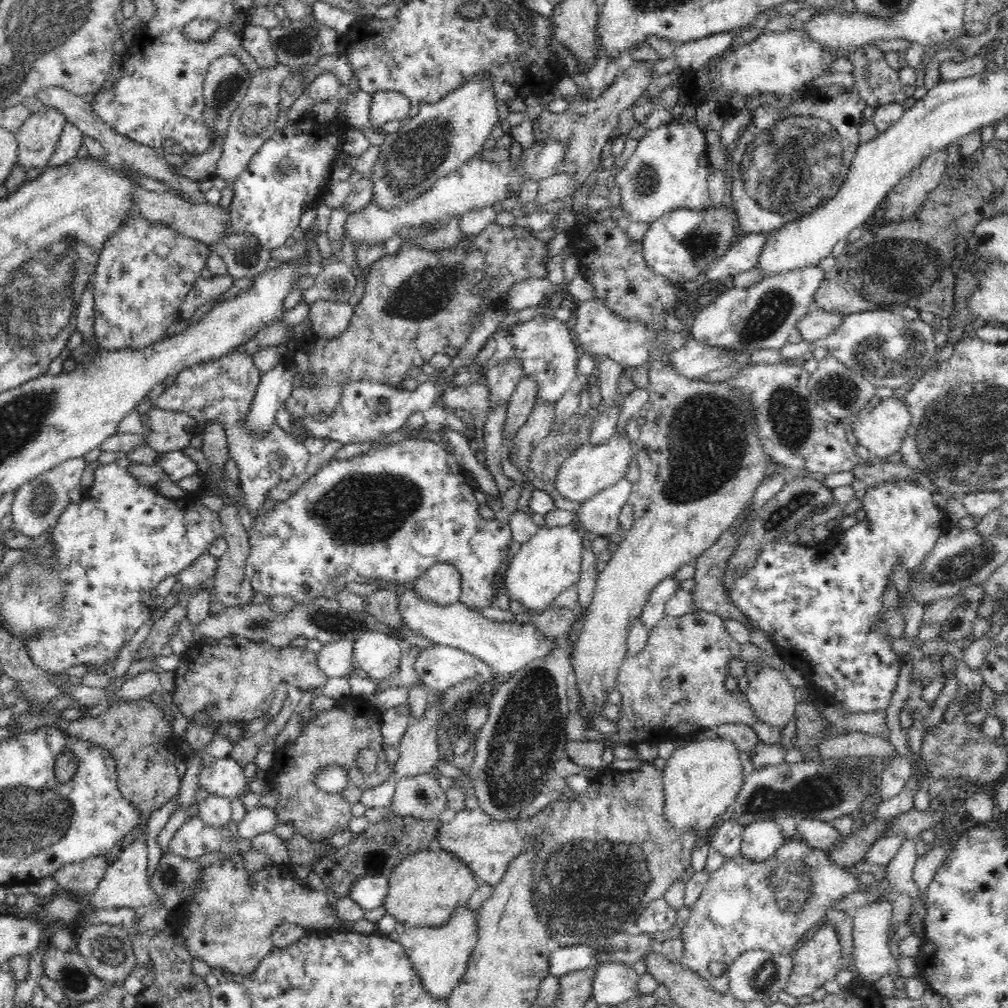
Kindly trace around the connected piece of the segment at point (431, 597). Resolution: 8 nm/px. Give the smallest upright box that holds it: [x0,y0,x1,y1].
[412,564,462,605]

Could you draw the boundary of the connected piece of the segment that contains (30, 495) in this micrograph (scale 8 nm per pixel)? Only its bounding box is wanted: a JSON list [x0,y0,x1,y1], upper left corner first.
[11,457,87,538]

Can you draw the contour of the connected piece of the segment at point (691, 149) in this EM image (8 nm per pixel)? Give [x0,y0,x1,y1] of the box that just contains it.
[615,120,711,224]

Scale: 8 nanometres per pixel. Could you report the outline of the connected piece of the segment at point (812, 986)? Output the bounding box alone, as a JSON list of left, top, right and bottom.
[784,922,843,998]

